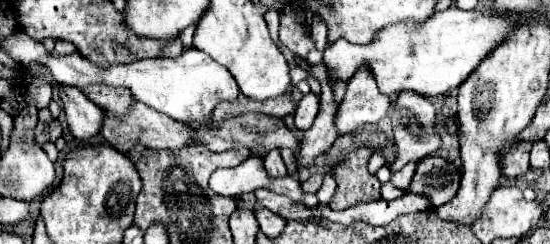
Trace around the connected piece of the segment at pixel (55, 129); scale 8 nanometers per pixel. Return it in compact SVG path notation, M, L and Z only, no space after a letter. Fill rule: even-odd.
M54 120L50 123L38 122L35 128L36 132L38 132L38 140L36 142L42 146L42 142L40 142L40 138L46 138L48 136L48 142L55 142L60 136L62 136L63 129L58 120ZM48 126L48 130L42 130L42 128L46 128Z

